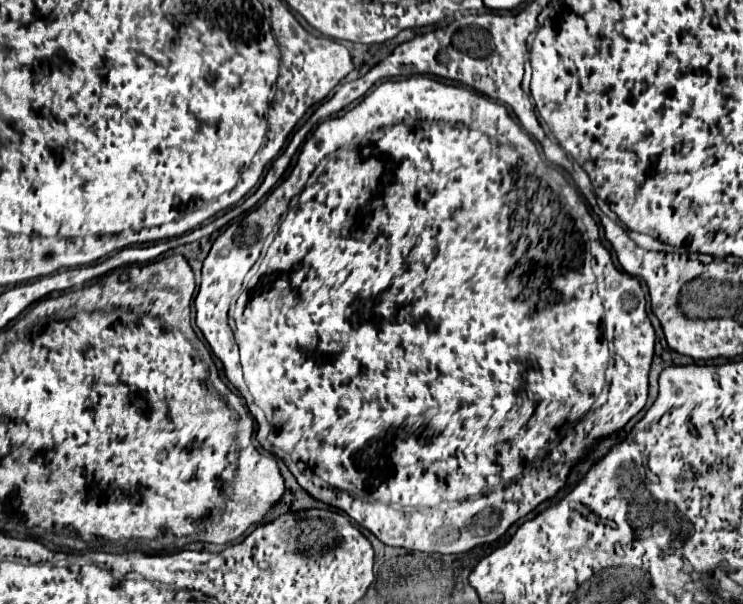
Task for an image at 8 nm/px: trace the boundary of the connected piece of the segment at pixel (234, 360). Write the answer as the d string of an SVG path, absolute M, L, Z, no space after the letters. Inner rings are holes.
M414 75L394 82L386 80L358 106L348 110L344 116L324 120L311 135L302 146L292 174L270 192L264 204L234 220L214 240L212 250L204 260L200 292L194 300L196 324L204 332L212 352L222 360L228 380L242 396L244 382L240 382L240 362L244 362L248 392L252 394L254 404L264 412L256 418L256 440L264 450L280 456L280 460L296 476L298 484L312 498L346 512L386 546L428 554L462 554L476 546L494 542L516 520L552 498L566 484L570 470L580 462L580 458L584 458L584 454L588 454L580 442L600 442L602 438L620 432L628 420L644 408L648 400L648 374L656 342L654 328L646 314L644 292L638 280L616 270L610 256L598 258L594 276L590 240L584 224L588 210L567 172L546 158L542 144L524 130L503 104L468 86L438 82L437 78L427 75ZM568 184L576 194L572 206L582 212L582 218L574 216L574 210L562 192ZM276 224L278 230L264 254L260 272L256 272L248 290L236 302L234 342L228 326L230 300L238 294L246 272L258 260L264 240ZM606 375L611 380L608 402L592 410L596 398L606 386Z

